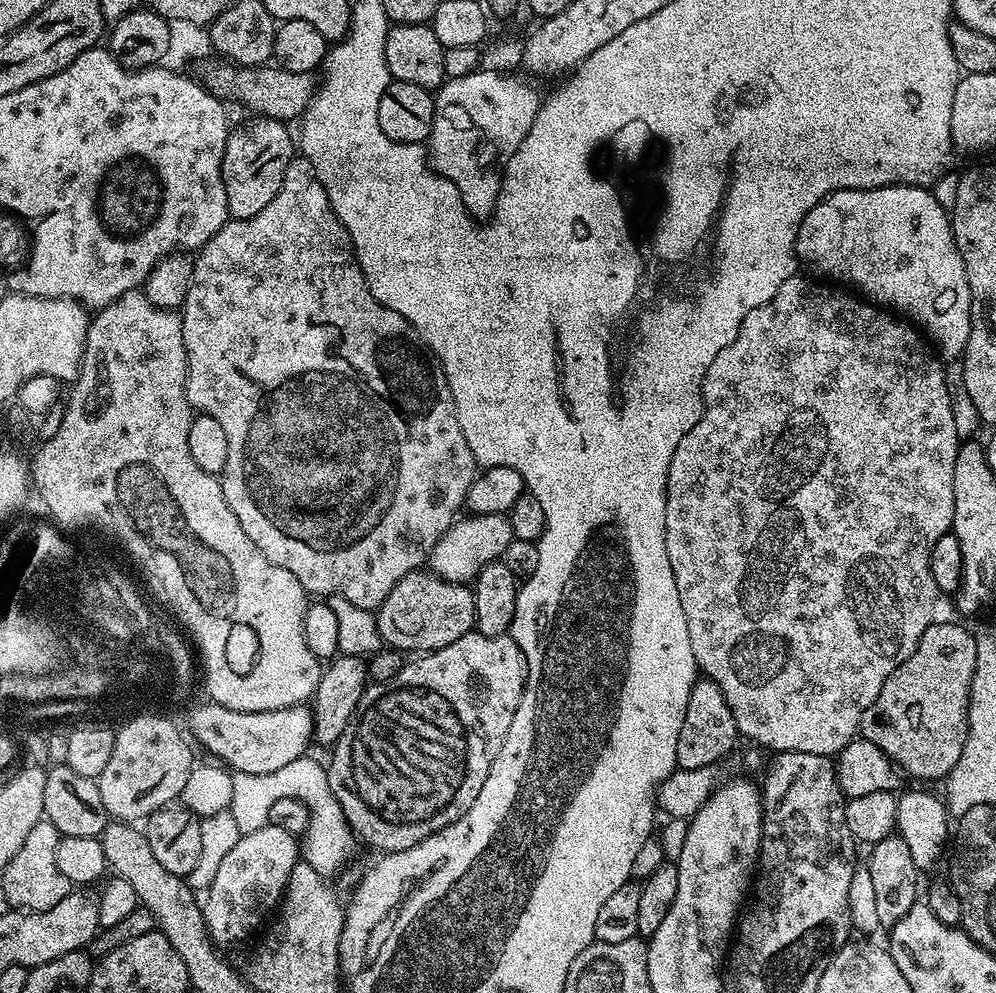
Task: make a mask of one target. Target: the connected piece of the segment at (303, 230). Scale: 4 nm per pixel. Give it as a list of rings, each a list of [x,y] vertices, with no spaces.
[[[290,162],[286,166],[284,183],[280,185],[278,194],[274,194],[274,198],[270,198],[270,202],[262,210],[258,210],[258,214],[254,214],[245,220],[229,219],[227,224],[224,224],[205,242],[204,247],[199,249],[198,255],[195,257],[192,265],[192,280],[189,282],[189,290],[182,305],[182,334],[184,335],[184,349],[188,355],[186,394],[188,395],[188,403],[197,413],[215,418],[222,426],[222,431],[226,433],[230,458],[226,458],[226,466],[218,479],[222,486],[222,494],[226,498],[230,510],[234,510],[234,518],[238,518],[238,526],[242,526],[242,530],[246,530],[246,538],[250,538],[250,542],[254,542],[254,546],[258,546],[260,553],[270,562],[274,562],[274,566],[282,566],[282,570],[290,570],[290,574],[294,574],[294,578],[298,578],[298,582],[303,586],[305,593],[317,592],[320,595],[317,597],[320,598],[341,596],[356,608],[376,610],[390,594],[390,590],[394,590],[398,581],[406,578],[406,574],[417,571],[423,565],[420,564],[423,560],[425,563],[426,557],[431,553],[434,545],[444,537],[444,531],[452,527],[458,516],[456,511],[461,511],[464,508],[466,494],[473,482],[476,481],[478,465],[466,438],[462,434],[462,426],[458,426],[458,414],[454,406],[452,391],[448,385],[448,376],[444,373],[444,367],[433,356],[431,348],[424,343],[424,339],[412,327],[410,321],[402,318],[402,314],[379,304],[374,298],[374,294],[370,294],[364,271],[360,268],[360,261],[356,259],[356,250],[352,246],[352,239],[348,237],[348,232],[342,226],[342,222],[334,214],[326,190],[310,171],[307,163],[296,163]]]

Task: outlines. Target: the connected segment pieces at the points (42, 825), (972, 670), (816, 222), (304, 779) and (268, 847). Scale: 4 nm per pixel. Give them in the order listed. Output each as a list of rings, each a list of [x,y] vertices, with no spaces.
[[[41,818],[26,834],[26,840],[12,858],[10,858],[6,870],[2,873],[2,891],[6,894],[9,905],[13,909],[25,912],[45,912],[62,898],[66,898],[70,891],[68,879],[58,870],[58,862],[54,862],[54,850],[60,841],[60,832],[47,818]]]
[[[933,622],[918,638],[918,646],[914,646],[914,654],[886,678],[882,690],[878,690],[878,698],[862,714],[859,735],[863,739],[874,742],[878,750],[882,750],[895,762],[901,773],[913,776],[916,780],[943,781],[958,766],[958,758],[962,758],[962,746],[966,746],[968,737],[968,703],[972,679],[976,673],[977,637],[971,636],[960,624],[940,624]]]
[[[927,187],[843,188],[840,192],[832,192],[825,200],[818,201],[806,218],[802,218],[796,254],[803,263],[805,260],[813,264],[828,276],[852,279],[851,287],[871,303],[895,310],[901,317],[907,318],[945,361],[952,362],[963,357],[972,329],[972,291],[962,254],[952,233],[949,213]]]
[[[301,758],[282,766],[282,770],[274,770],[270,774],[246,774],[232,772],[232,803],[230,811],[238,826],[244,830],[249,827],[248,816],[256,820],[260,816],[260,808],[264,814],[271,813],[274,802],[297,800],[308,811],[308,822],[302,833],[303,863],[321,874],[329,874],[339,864],[344,864],[352,856],[352,827],[344,818],[340,803],[334,798],[328,782],[328,774],[323,763]]]
[[[271,822],[265,824],[265,828],[253,827],[245,831],[240,840],[227,851],[226,858],[219,863],[218,872],[208,886],[205,900],[203,897],[204,927],[217,945],[236,944],[239,940],[246,939],[260,923],[263,925],[269,919],[268,911],[271,908],[273,911],[279,905],[284,894],[284,887],[287,886],[290,874],[298,863],[298,842],[293,833],[278,824]]]

